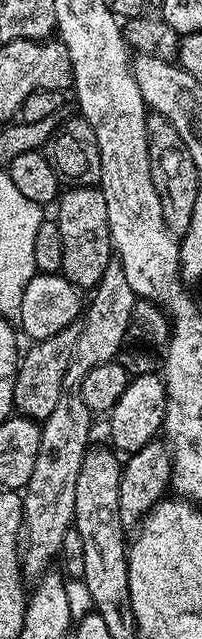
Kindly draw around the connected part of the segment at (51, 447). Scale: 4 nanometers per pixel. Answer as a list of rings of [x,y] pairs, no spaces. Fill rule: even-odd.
[[[113,257],[91,294],[90,307],[85,308],[78,343],[71,356],[62,383],[58,404],[41,424],[37,462],[23,490],[24,527],[21,530],[20,568],[25,580],[36,581],[49,570],[50,561],[61,554],[66,533],[74,519],[77,479],[82,459],[89,448],[90,429],[94,415],[86,407],[82,395],[82,382],[102,363],[115,360],[122,341],[127,338],[130,315],[138,300],[123,274],[121,261]]]

